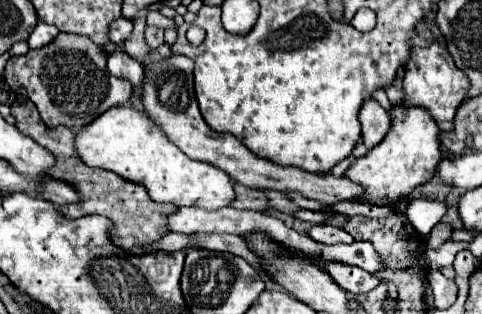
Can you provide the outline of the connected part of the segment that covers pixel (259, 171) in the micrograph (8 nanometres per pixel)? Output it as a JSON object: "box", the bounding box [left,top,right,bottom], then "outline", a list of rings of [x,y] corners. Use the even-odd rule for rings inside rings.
{"box":[142,56,362,204],"outline":[[[170,56],[164,60],[154,60],[148,62],[144,68],[144,92],[142,92],[142,102],[144,102],[144,112],[154,118],[156,124],[162,126],[162,130],[168,134],[168,138],[190,158],[210,162],[224,170],[230,178],[236,182],[248,186],[248,188],[258,188],[258,190],[280,190],[284,194],[302,194],[304,198],[318,200],[322,204],[338,204],[348,198],[358,198],[362,194],[362,188],[348,178],[336,178],[332,174],[310,174],[300,168],[292,166],[280,166],[270,160],[258,158],[252,154],[238,138],[232,134],[220,134],[212,130],[198,108],[198,100],[194,94],[194,78],[192,78],[194,62],[186,56]]]}

